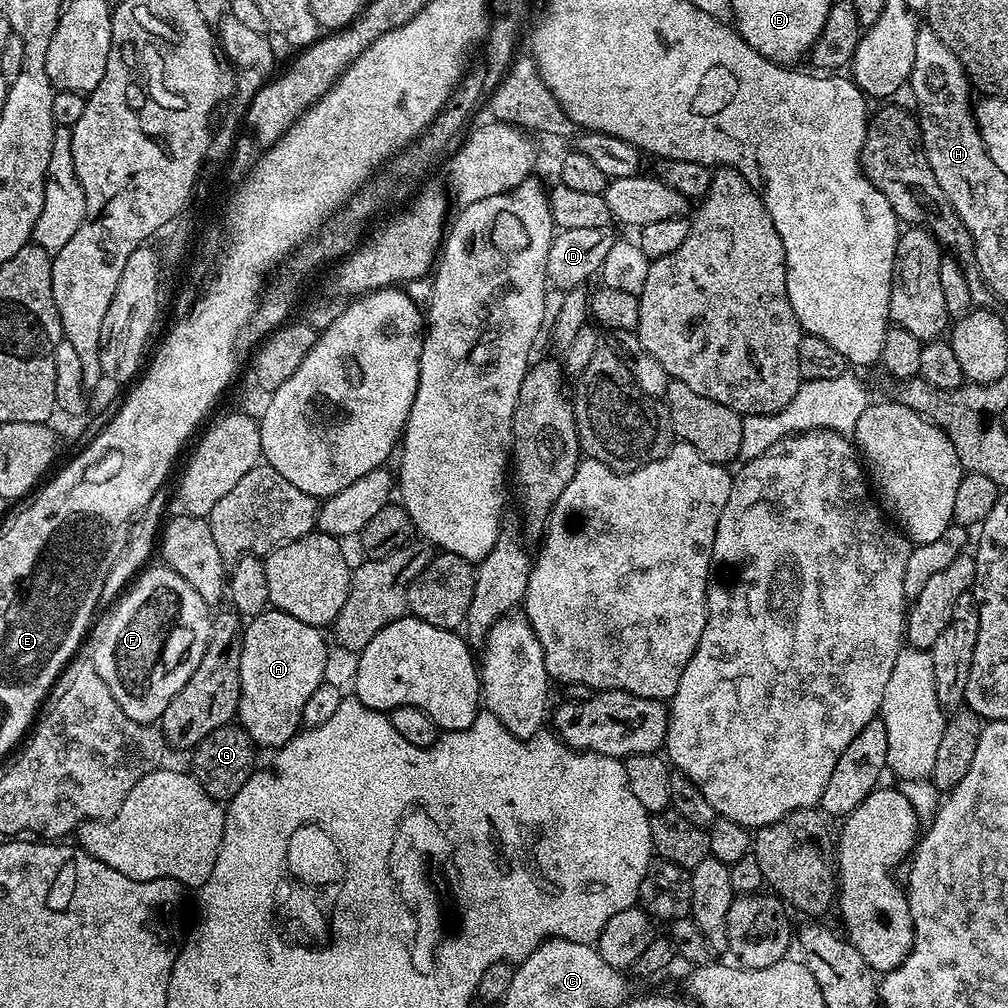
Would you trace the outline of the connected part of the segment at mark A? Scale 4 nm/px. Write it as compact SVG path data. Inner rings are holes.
M265 610L251 617L243 625L244 641L242 642L242 662L240 663L240 706L238 723L250 734L252 743L261 749L275 750L290 742L302 728L302 710L306 706L310 694L325 683L327 654L329 641L324 641L324 632L313 624L298 622L285 612Z

